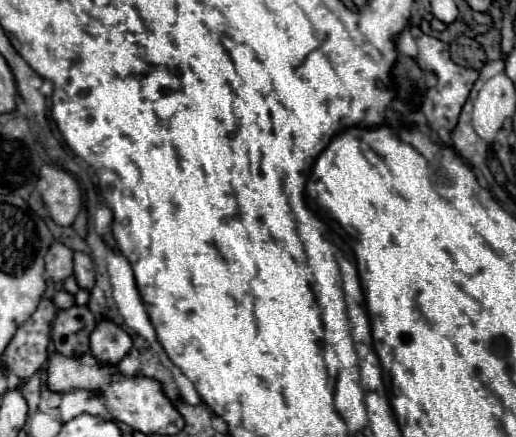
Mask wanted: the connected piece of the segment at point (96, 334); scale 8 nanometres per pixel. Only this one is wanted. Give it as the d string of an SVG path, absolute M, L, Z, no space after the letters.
M104 317L90 335L90 351L102 361L114 361L116 365L130 349L132 337L108 317Z

